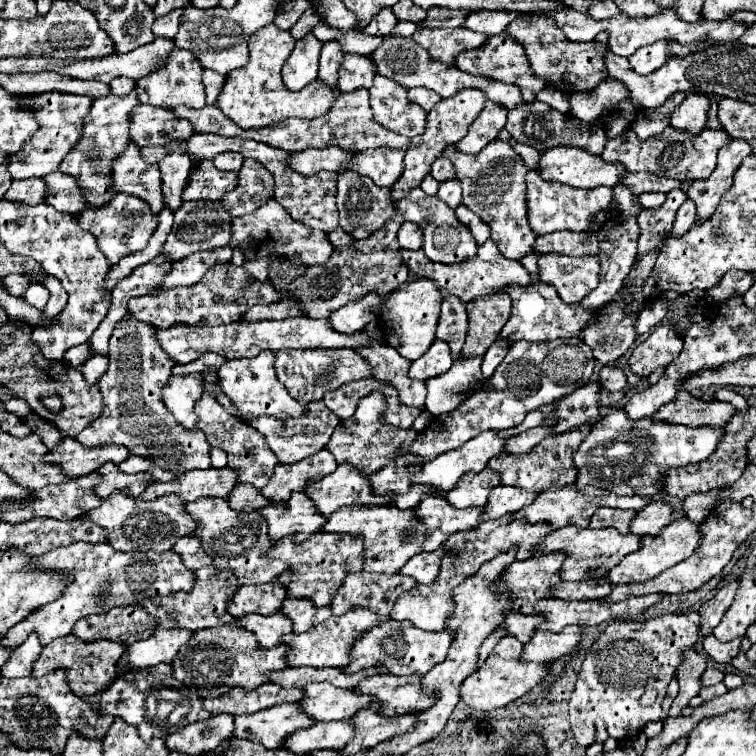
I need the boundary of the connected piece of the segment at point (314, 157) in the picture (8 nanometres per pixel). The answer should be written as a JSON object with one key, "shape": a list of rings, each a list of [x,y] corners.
{"shape":[[[335,146],[309,149],[305,153],[295,153],[289,159],[289,165],[301,175],[315,175],[319,171],[339,171],[339,167],[347,165],[351,157],[353,153],[345,153],[343,149]]]}

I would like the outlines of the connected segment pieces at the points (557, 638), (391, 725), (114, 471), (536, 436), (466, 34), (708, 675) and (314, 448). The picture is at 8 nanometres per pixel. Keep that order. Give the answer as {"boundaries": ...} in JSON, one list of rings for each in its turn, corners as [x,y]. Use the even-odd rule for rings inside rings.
{"boundaries":[[[[565,627],[561,633],[553,631],[537,631],[531,641],[523,647],[521,661],[537,661],[537,663],[549,663],[559,659],[561,655],[567,655],[573,651],[573,647],[581,639],[583,627]]],[[[373,701],[367,709],[359,709],[351,717],[351,721],[355,725],[353,741],[349,741],[349,745],[339,749],[341,753],[349,753],[349,755],[367,751],[383,741],[389,741],[395,735],[407,733],[409,729],[413,729],[415,713],[405,713],[397,717],[381,717],[377,713],[377,703]]],[[[109,463],[99,467],[97,473],[101,475],[101,481],[95,485],[95,493],[101,499],[109,497],[115,491],[127,491],[129,495],[139,497],[139,493],[143,493],[151,483],[151,481],[143,481],[141,477],[131,477],[127,473],[121,473],[117,465],[109,465]],[[135,481],[141,481],[141,483],[135,483]]],[[[533,427],[533,429],[523,431],[517,437],[511,437],[505,443],[503,451],[505,453],[525,453],[525,451],[531,451],[541,439],[547,439],[547,437],[551,437],[551,427]]],[[[465,27],[457,29],[417,29],[413,39],[429,51],[429,55],[445,65],[455,65],[455,57],[461,51],[481,47],[487,37],[485,33],[475,33]]],[[[707,667],[707,671],[703,673],[703,677],[701,677],[701,683],[703,685],[717,685],[717,683],[721,683],[723,681],[723,671],[721,669],[715,669],[715,667]]],[[[201,377],[201,381],[203,381],[205,391],[207,391],[209,395],[213,395],[233,417],[237,417],[237,419],[243,421],[245,425],[249,425],[249,427],[253,427],[253,429],[257,429],[259,433],[265,435],[267,445],[269,445],[271,451],[277,455],[279,463],[285,463],[285,465],[287,465],[287,463],[291,465],[291,463],[303,461],[305,457],[311,457],[311,455],[315,455],[317,451],[321,451],[321,449],[327,445],[327,441],[331,439],[331,433],[335,431],[335,427],[337,427],[337,423],[339,423],[339,417],[337,417],[335,413],[329,413],[329,409],[325,409],[325,403],[323,403],[323,401],[311,401],[311,403],[307,403],[307,409],[305,409],[305,413],[303,413],[301,417],[291,417],[291,419],[279,419],[279,417],[271,417],[271,415],[263,415],[263,417],[243,417],[239,411],[235,411],[231,399],[223,393],[219,379],[217,379],[213,385],[205,385],[205,377]]]]}

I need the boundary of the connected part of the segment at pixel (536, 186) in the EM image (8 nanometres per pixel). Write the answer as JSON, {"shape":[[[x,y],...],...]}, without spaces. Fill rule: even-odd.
{"shape":[[[529,171],[525,175],[527,183],[527,219],[535,235],[547,235],[553,231],[587,231],[593,215],[601,209],[607,209],[613,201],[611,187],[593,187],[593,189],[575,189],[567,185],[553,185],[549,181],[541,181],[537,171]]]}

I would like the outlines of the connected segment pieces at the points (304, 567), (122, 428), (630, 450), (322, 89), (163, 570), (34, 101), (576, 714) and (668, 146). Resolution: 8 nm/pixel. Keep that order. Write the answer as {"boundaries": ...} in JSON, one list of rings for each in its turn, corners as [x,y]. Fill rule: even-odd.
{"boundaries":[[[[313,533],[303,543],[293,543],[291,537],[285,537],[273,545],[265,553],[269,559],[281,559],[287,563],[287,567],[293,571],[293,577],[289,585],[285,587],[287,597],[295,599],[311,599],[315,607],[325,607],[331,603],[333,595],[341,587],[343,579],[349,573],[361,571],[361,539],[353,537],[333,537],[333,533]]],[[[125,315],[125,319],[115,327],[113,337],[109,341],[109,367],[105,375],[97,381],[97,387],[103,397],[103,411],[93,425],[83,429],[77,435],[77,441],[85,447],[97,447],[97,445],[123,445],[129,449],[129,453],[153,459],[155,465],[159,465],[165,471],[173,471],[175,475],[181,475],[191,469],[209,469],[211,467],[211,457],[209,449],[211,445],[205,441],[205,435],[199,429],[185,429],[173,421],[173,415],[169,409],[165,409],[161,401],[161,389],[165,387],[165,381],[171,377],[171,369],[175,367],[173,359],[161,349],[155,329],[149,323],[137,321],[131,315]]],[[[613,407],[597,425],[593,425],[591,433],[583,439],[573,455],[573,463],[577,469],[575,487],[583,489],[585,485],[593,485],[615,495],[653,497],[657,491],[663,489],[663,473],[667,469],[705,461],[705,457],[709,457],[709,453],[713,453],[713,449],[717,447],[717,441],[721,441],[721,429],[691,429],[653,423],[651,419],[633,421],[625,417],[623,409]],[[625,433],[631,433],[631,441],[623,441]],[[635,455],[643,457],[639,465],[635,465]],[[617,465],[621,465],[621,471],[617,471]]],[[[265,25],[257,33],[249,37],[249,63],[241,69],[233,69],[227,75],[227,81],[215,101],[215,105],[241,129],[253,129],[253,127],[265,127],[273,125],[277,121],[289,119],[289,117],[319,117],[337,101],[339,89],[333,89],[319,79],[315,79],[311,85],[305,89],[293,93],[289,91],[283,81],[281,81],[281,67],[289,53],[293,51],[295,39],[291,37],[289,31],[281,31],[275,25]]],[[[73,543],[69,547],[53,549],[35,559],[35,567],[39,571],[59,571],[71,577],[71,583],[63,589],[63,593],[31,613],[27,619],[19,621],[13,629],[1,635],[1,645],[7,649],[19,647],[29,633],[37,633],[41,645],[45,647],[53,639],[65,637],[73,633],[73,625],[87,615],[107,613],[109,609],[133,605],[133,601],[141,601],[145,597],[163,597],[177,591],[189,591],[195,581],[195,575],[181,565],[181,557],[173,551],[165,553],[119,553],[113,551],[111,545],[91,545],[91,543]]],[[[45,91],[45,93],[35,93],[29,95],[23,105],[33,111],[39,129],[35,135],[17,151],[9,157],[9,173],[13,179],[29,179],[29,177],[43,177],[45,173],[51,173],[59,167],[61,157],[73,149],[77,143],[77,137],[81,137],[81,121],[85,113],[89,113],[89,105],[93,103],[91,97],[87,95],[69,95],[69,93],[59,93],[59,91]]],[[[667,613],[643,623],[609,623],[597,641],[589,647],[569,701],[569,721],[577,743],[581,747],[589,747],[595,741],[599,719],[603,719],[607,733],[617,741],[627,741],[641,733],[649,721],[659,721],[661,701],[675,669],[681,663],[681,651],[695,645],[697,633],[699,613]],[[645,689],[657,691],[657,699],[649,707],[639,703]]],[[[667,127],[665,133],[659,133],[657,137],[649,137],[641,141],[633,129],[625,129],[625,133],[607,139],[605,151],[601,153],[603,161],[623,163],[627,171],[649,171],[657,173],[659,177],[671,177],[677,181],[695,181],[705,179],[713,173],[717,165],[717,151],[721,145],[727,145],[731,137],[721,129],[703,129],[697,137],[689,133],[681,133],[673,127]]]]}

